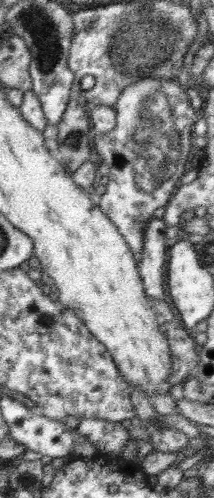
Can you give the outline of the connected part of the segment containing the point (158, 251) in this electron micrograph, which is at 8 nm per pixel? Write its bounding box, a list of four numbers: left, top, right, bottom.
[137,218,169,303]

